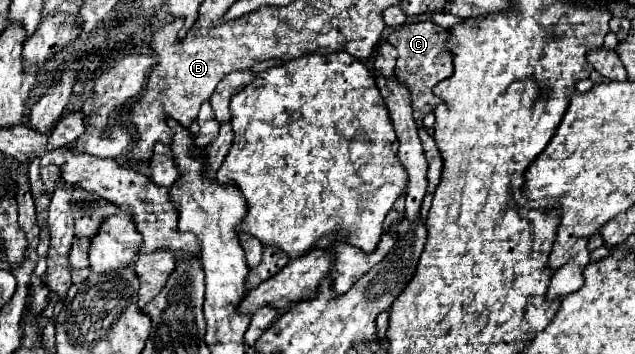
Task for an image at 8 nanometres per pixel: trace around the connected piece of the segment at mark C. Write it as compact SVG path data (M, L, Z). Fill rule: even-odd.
M426 19L426 21L412 21L402 25L400 29L396 29L394 33L390 33L388 41L396 47L398 51L398 59L396 59L396 79L410 91L410 99L414 105L414 119L418 125L422 125L422 119L436 107L442 103L442 99L438 99L432 91L432 87L436 83L440 83L442 79L450 77L453 73L453 56L446 49L446 41L448 41L448 31L440 25L436 25L434 21Z

